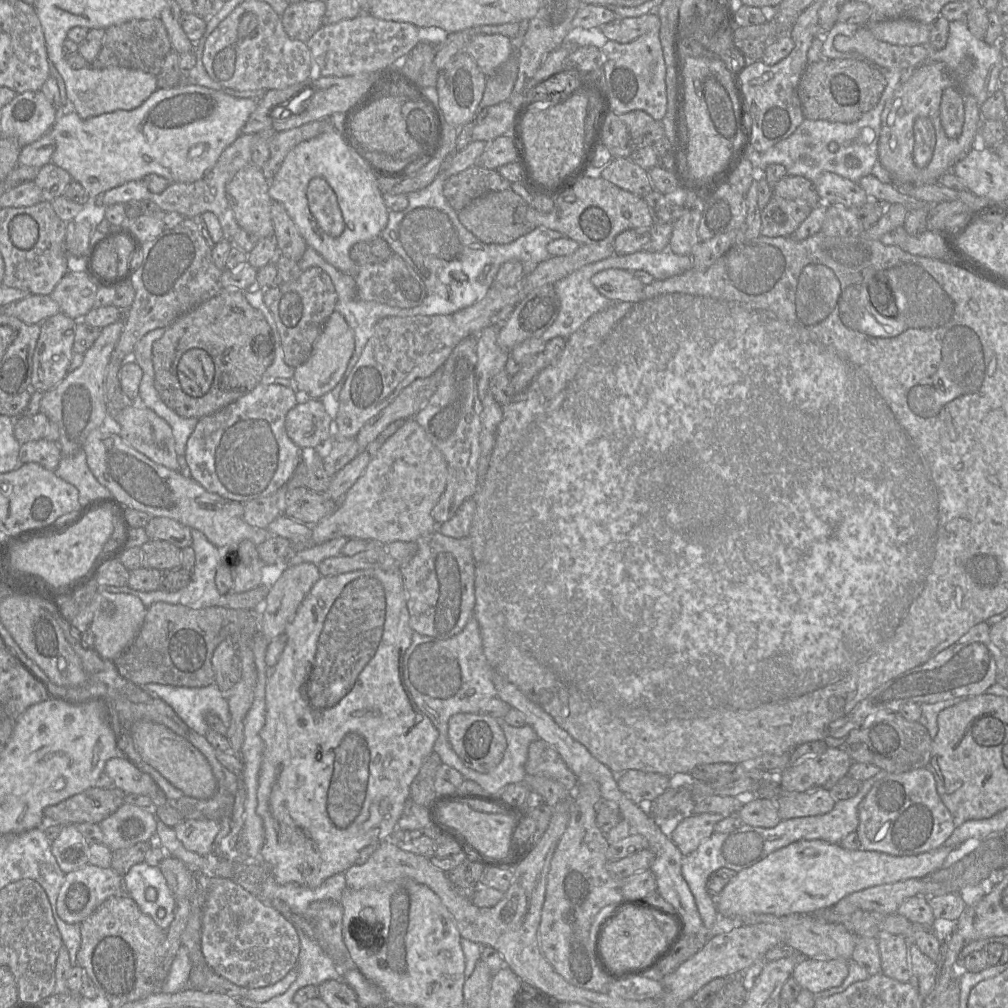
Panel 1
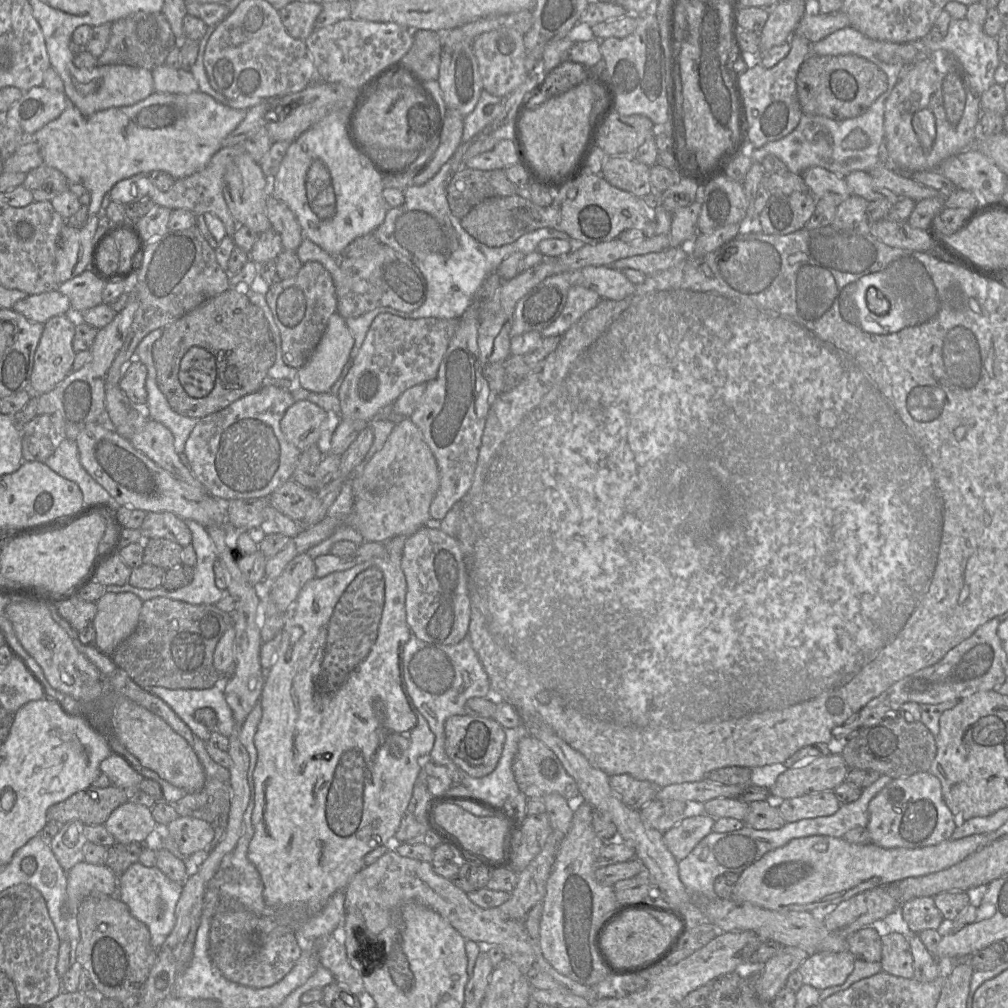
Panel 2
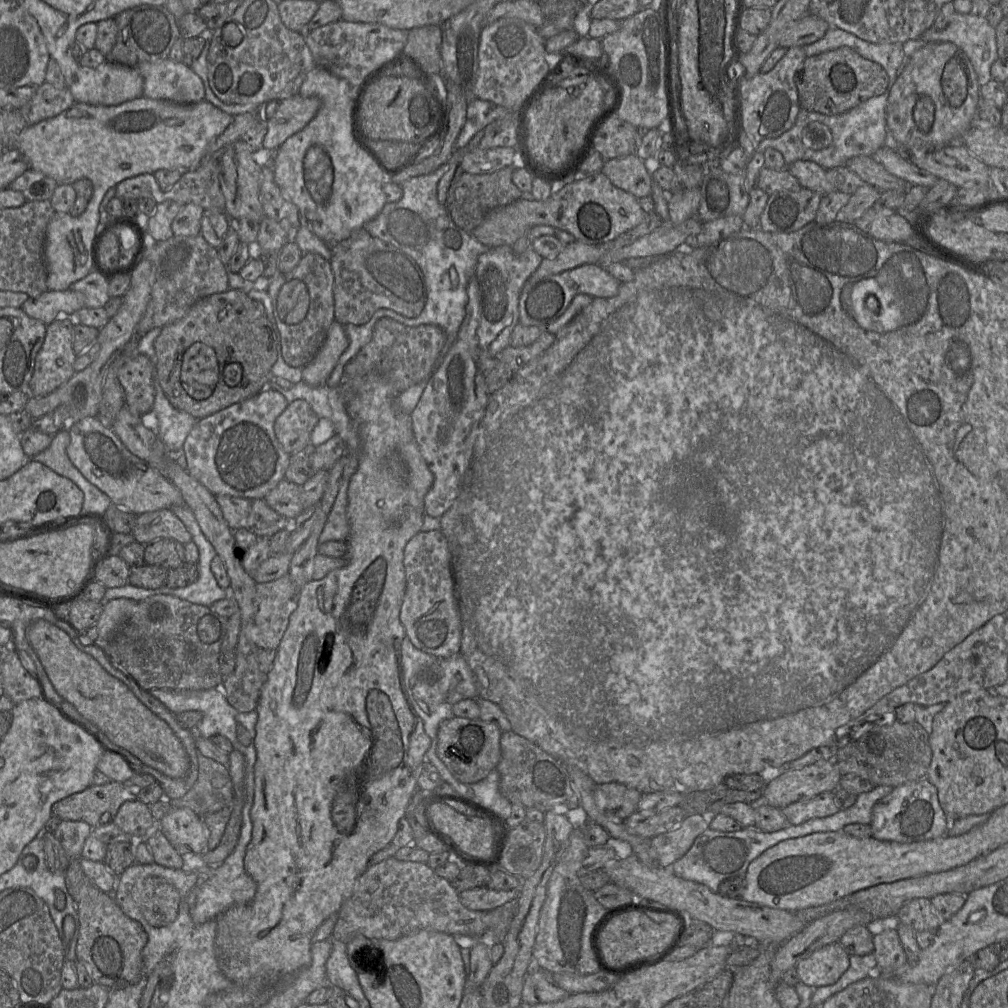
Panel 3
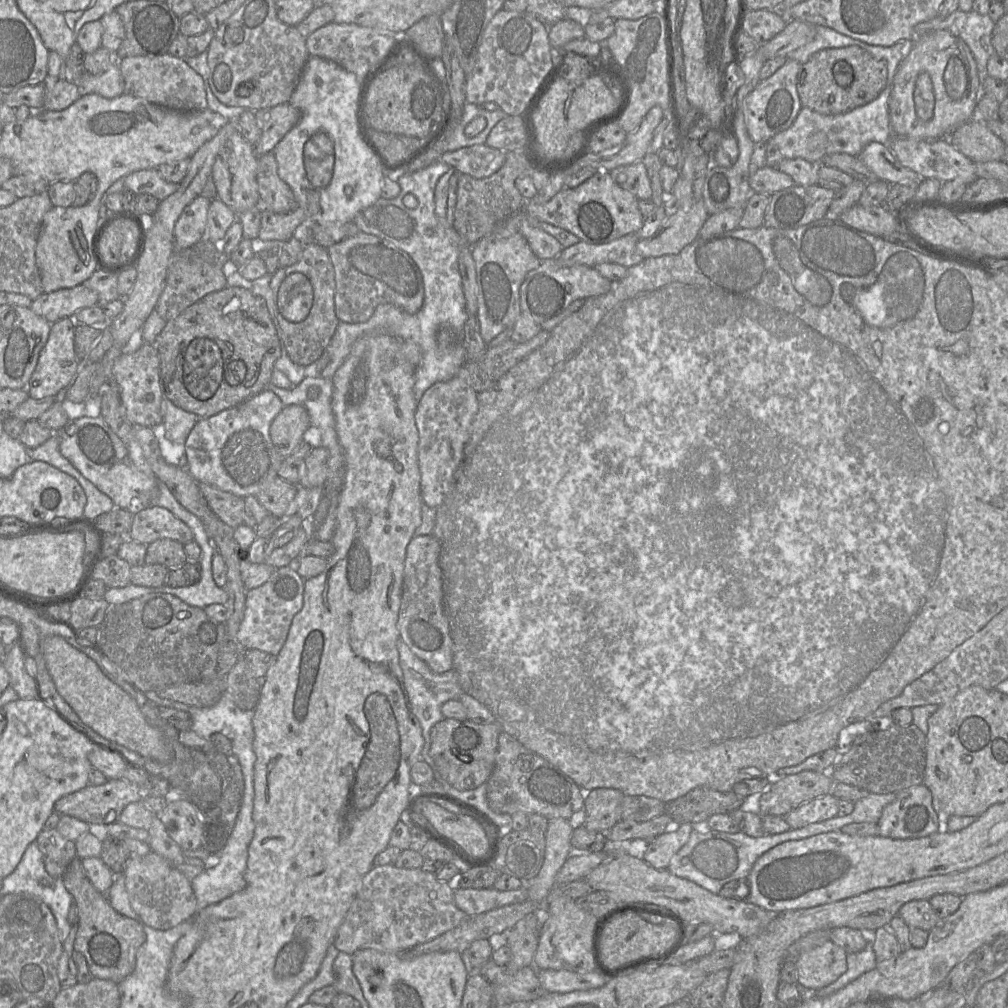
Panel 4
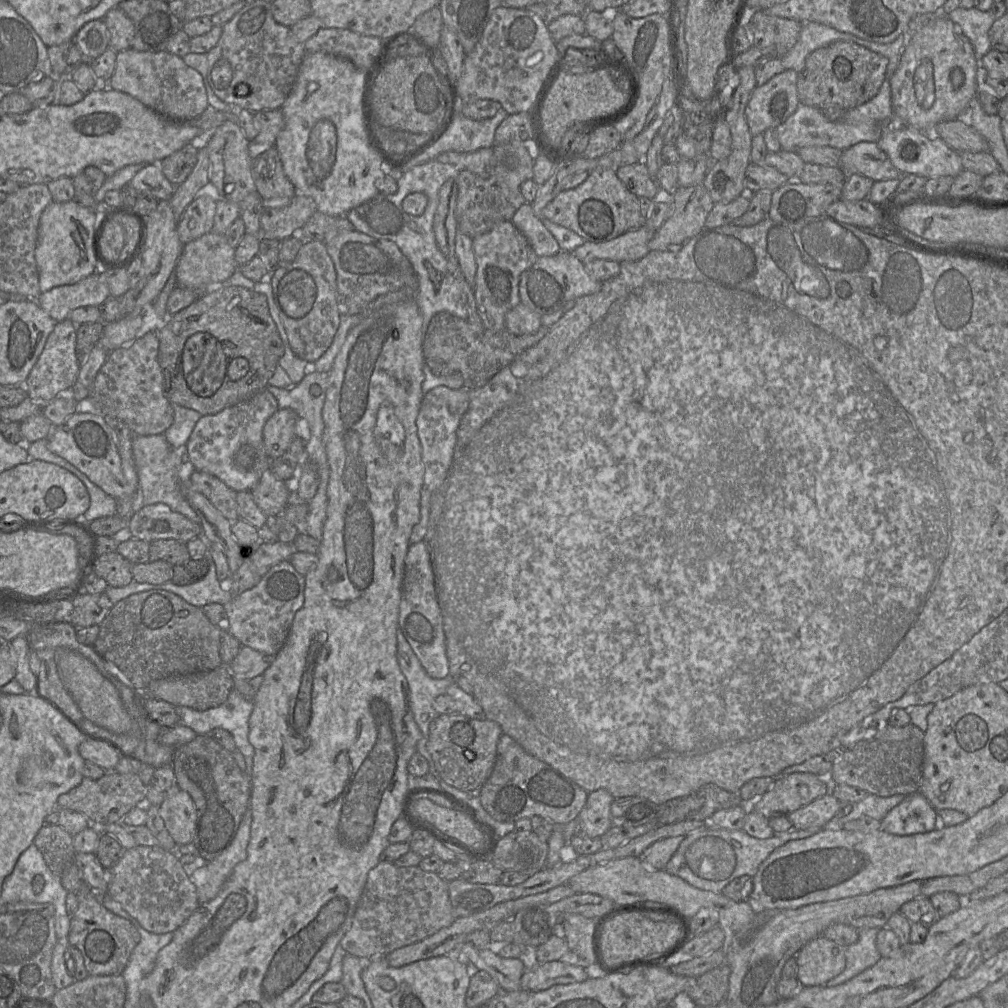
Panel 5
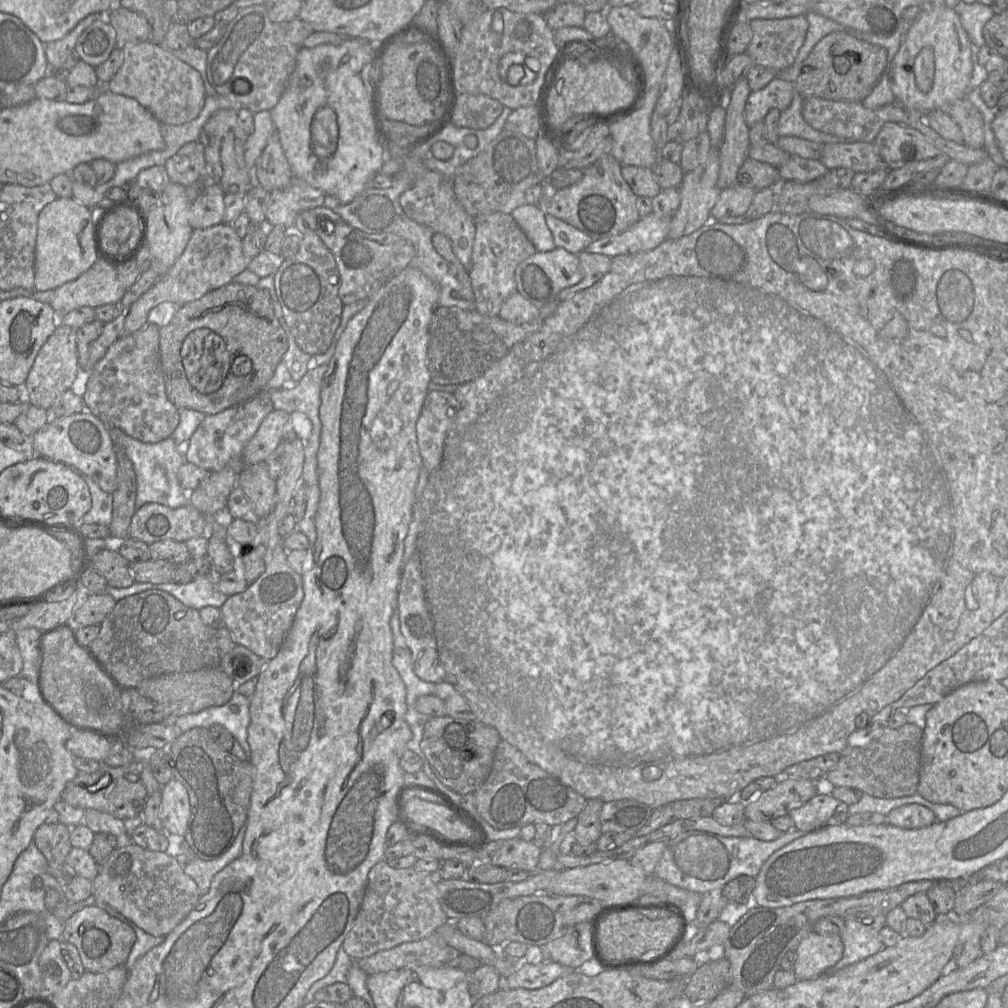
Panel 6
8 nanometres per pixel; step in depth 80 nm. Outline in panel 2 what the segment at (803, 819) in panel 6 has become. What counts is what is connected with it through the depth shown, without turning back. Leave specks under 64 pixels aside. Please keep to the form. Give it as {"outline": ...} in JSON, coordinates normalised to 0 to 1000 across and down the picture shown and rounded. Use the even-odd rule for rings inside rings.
{"outline":[[[814,785],[772,795],[772,804],[780,816],[824,810],[833,801],[826,785]]]}

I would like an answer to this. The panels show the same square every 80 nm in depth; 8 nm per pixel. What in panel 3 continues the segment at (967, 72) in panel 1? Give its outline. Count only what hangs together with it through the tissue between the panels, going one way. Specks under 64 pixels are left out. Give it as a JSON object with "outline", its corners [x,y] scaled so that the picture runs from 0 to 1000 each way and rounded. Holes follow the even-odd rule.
{"outline":[[[946,13],[935,30],[926,26],[913,37],[913,43],[943,42],[962,59],[973,85],[984,78],[983,64],[991,59],[987,28],[978,17]]]}

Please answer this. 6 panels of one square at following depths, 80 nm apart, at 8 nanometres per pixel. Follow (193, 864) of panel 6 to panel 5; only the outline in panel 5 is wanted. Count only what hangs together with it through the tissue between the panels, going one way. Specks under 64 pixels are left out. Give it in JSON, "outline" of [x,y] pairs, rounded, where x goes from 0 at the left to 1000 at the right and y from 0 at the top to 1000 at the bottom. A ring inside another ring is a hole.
{"outline":[[[246,802],[228,838],[214,852],[195,861],[187,869],[194,880],[197,897],[212,892],[232,860],[244,852],[249,814],[250,807]]]}

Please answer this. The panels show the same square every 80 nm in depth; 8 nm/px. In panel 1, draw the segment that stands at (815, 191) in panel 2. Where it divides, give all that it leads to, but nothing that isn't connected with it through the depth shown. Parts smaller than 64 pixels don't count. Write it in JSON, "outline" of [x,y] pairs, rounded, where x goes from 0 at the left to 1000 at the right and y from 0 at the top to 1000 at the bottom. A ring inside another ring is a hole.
{"outline":[[[816,171],[806,182],[813,198],[820,203],[837,203],[852,207],[863,197],[851,182],[828,172]]]}

